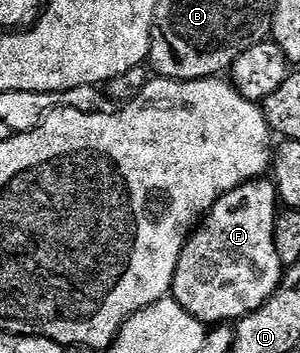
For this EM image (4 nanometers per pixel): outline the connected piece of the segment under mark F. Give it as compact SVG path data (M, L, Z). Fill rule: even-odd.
M270 177L253 179L244 185L236 185L236 189L224 193L224 197L220 197L220 201L216 201L216 205L212 205L212 209L204 216L202 222L194 228L190 238L187 239L184 245L184 249L180 253L180 261L176 265L176 277L170 286L170 295L172 298L174 298L184 310L192 313L192 317L196 317L207 325L230 325L239 319L243 319L248 313L260 309L260 305L267 303L268 300L274 296L275 291L278 290L284 270L280 257L276 257L276 237L274 236L274 226L276 225L276 217L278 216L279 210L278 194L274 188L274 180Z

